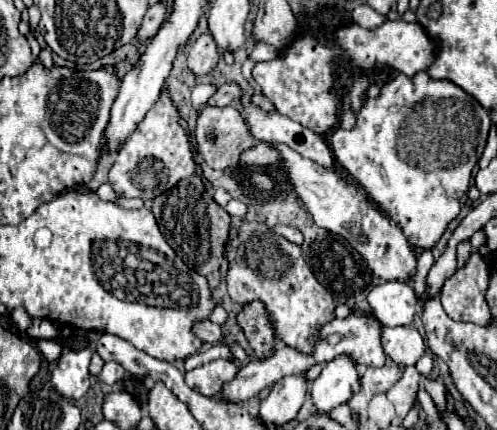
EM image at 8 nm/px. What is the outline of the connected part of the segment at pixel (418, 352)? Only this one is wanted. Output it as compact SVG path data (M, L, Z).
M383 326L381 342L383 342L385 354L395 364L401 364L401 366L415 364L425 352L425 342L421 334L411 326L399 326L399 328Z

